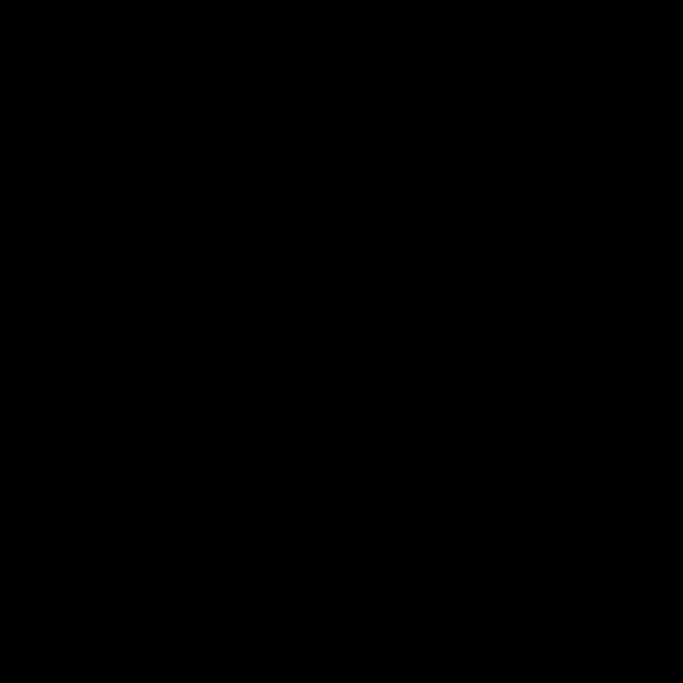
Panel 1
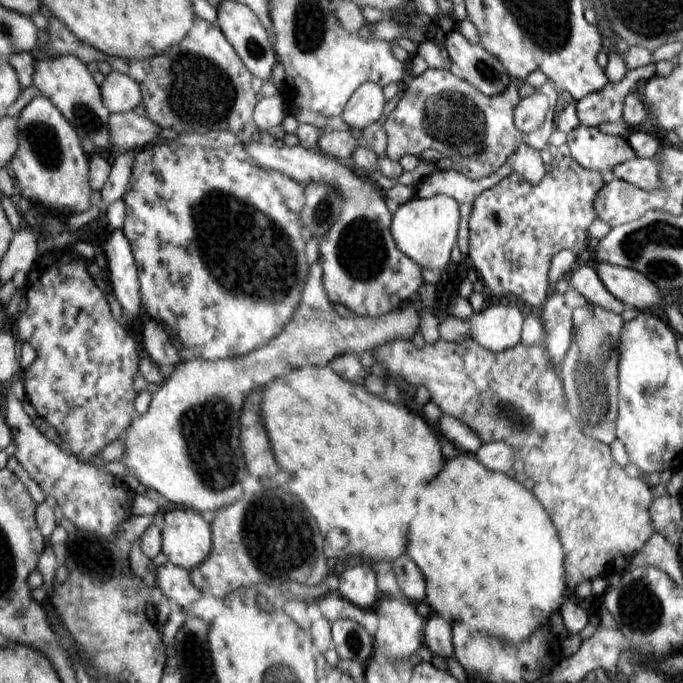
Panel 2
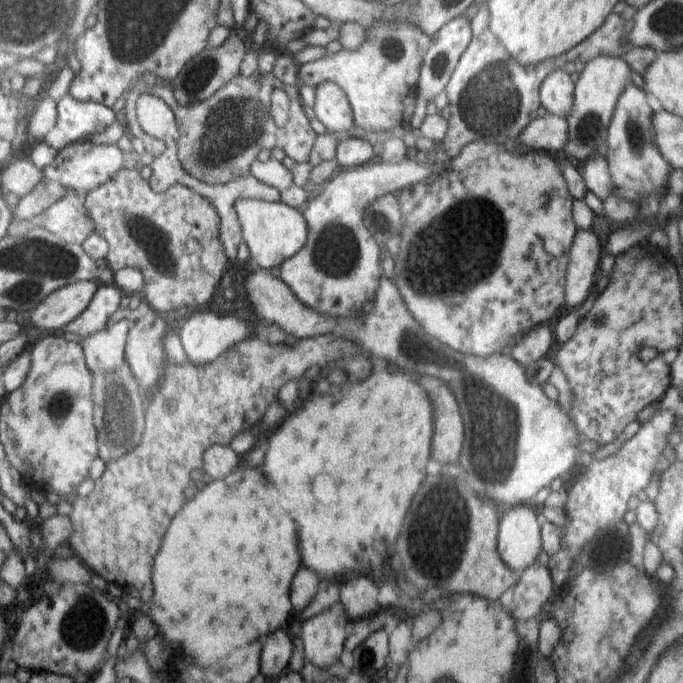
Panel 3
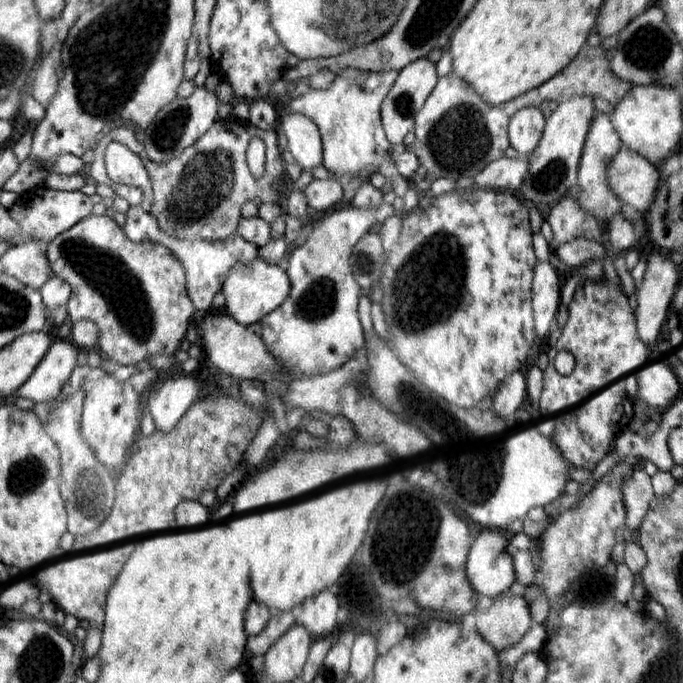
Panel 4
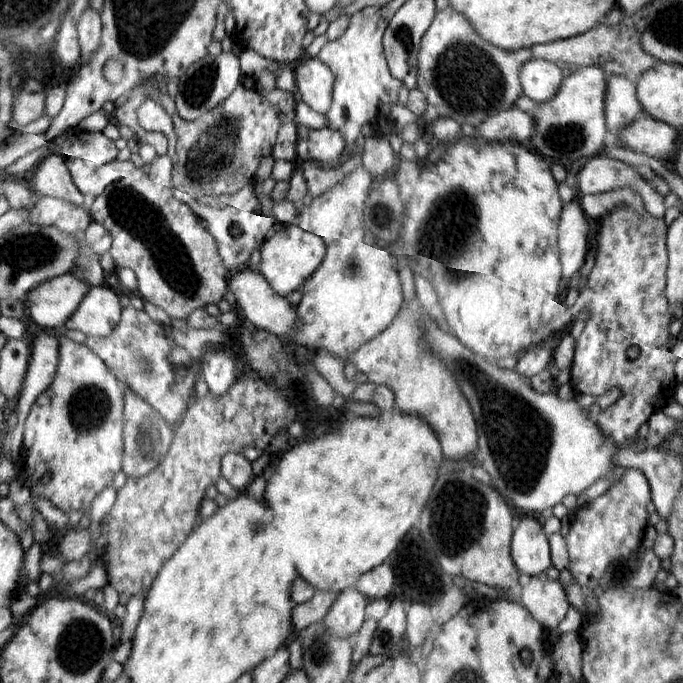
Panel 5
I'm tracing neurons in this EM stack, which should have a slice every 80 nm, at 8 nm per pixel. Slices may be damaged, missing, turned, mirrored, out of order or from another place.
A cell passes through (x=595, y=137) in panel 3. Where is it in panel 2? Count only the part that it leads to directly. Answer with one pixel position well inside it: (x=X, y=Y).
(x=66, y=82)

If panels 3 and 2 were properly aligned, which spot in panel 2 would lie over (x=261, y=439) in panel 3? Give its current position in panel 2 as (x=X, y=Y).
(x=447, y=443)

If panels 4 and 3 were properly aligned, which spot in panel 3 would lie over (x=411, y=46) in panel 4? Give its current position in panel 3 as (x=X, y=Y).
(x=448, y=11)

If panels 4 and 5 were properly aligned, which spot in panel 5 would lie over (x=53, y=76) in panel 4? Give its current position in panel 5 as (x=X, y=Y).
(x=94, y=7)

